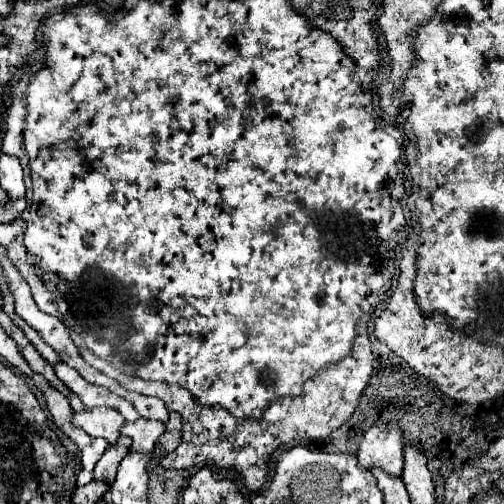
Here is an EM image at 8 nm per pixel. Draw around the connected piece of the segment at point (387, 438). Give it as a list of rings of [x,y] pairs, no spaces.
[[[374,425],[362,437],[358,449],[358,465],[362,469],[380,467],[388,475],[402,475],[404,451],[398,425]]]

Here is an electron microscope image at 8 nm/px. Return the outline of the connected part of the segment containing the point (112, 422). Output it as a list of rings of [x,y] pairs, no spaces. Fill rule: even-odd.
[[[96,407],[92,411],[74,413],[74,423],[92,437],[104,437],[110,445],[120,437],[120,427],[126,423],[124,417],[110,407]]]

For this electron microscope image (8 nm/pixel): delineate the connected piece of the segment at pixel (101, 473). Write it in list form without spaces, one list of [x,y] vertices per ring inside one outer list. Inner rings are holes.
[[[120,437],[116,445],[108,447],[108,451],[102,455],[102,459],[100,459],[100,461],[96,463],[96,467],[94,467],[94,479],[96,479],[96,481],[112,483],[112,479],[114,479],[114,475],[116,475],[116,471],[118,471],[120,459],[124,459],[124,455],[128,455],[130,445],[132,445],[132,439]]]

